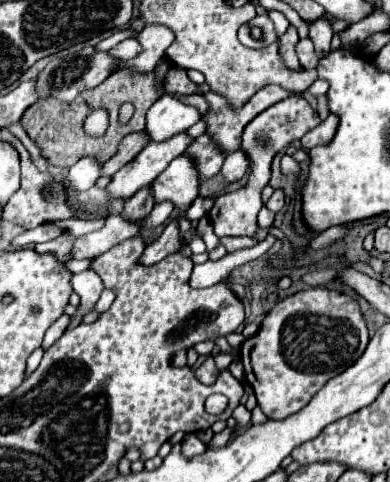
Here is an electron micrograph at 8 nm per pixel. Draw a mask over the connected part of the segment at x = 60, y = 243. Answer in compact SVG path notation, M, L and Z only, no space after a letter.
M60 234L58 238L54 238L54 240L46 242L46 244L36 244L34 250L40 252L40 254L44 254L44 252L54 252L58 258L64 260L64 258L68 258L68 254L70 254L70 250L72 250L72 244L74 244L74 238L72 238L72 236Z

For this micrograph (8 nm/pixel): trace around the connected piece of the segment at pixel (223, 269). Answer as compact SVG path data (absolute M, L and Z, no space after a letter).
M268 234L262 242L258 242L256 246L252 246L248 250L242 248L242 250L236 250L236 252L228 252L220 260L206 260L204 264L194 266L194 272L190 276L190 286L192 288L208 288L208 286L218 284L236 266L242 266L242 264L246 264L250 260L260 258L268 248L274 246L274 242L276 242L276 236L274 234Z

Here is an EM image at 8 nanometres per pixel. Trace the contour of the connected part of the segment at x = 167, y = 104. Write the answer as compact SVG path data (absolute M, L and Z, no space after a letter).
M162 96L146 114L144 134L148 142L162 142L182 130L188 130L198 122L198 118L200 112L194 106L188 106L170 96Z

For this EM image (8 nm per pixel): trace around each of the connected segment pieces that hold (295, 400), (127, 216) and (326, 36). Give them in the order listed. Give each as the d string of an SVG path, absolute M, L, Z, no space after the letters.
M308 288L296 296L296 302L278 302L260 330L240 346L246 382L254 388L262 412L272 420L304 408L330 378L350 368L368 344L368 328L356 300L328 288Z
M150 186L138 190L130 200L126 200L124 208L122 208L122 216L124 220L130 220L130 222L142 222L154 208L154 200L152 200L152 192L150 192Z
M326 14L324 18L310 24L310 38L314 42L318 58L324 58L330 52L330 42L332 42L332 36L334 36L334 30L332 30L330 22L332 22L332 16Z

